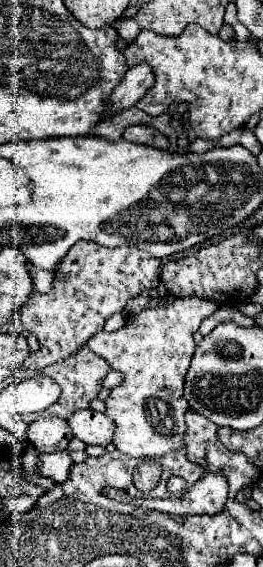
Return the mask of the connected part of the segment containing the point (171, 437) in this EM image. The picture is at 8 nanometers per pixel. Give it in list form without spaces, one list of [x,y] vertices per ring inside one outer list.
[[[177,298],[171,306],[151,306],[141,310],[137,316],[129,316],[125,326],[117,332],[101,332],[95,334],[87,346],[103,356],[113,370],[123,372],[125,380],[119,388],[111,390],[111,396],[107,398],[107,416],[115,420],[117,430],[113,436],[113,444],[119,452],[135,456],[135,458],[155,458],[155,456],[163,456],[169,452],[177,452],[183,450],[183,438],[185,438],[185,412],[189,408],[189,404],[185,402],[183,396],[183,386],[185,386],[185,374],[189,370],[189,362],[193,358],[193,350],[195,350],[195,340],[193,340],[193,332],[199,330],[201,322],[205,318],[209,318],[213,312],[217,310],[217,306],[211,300],[203,300],[203,298]]]

